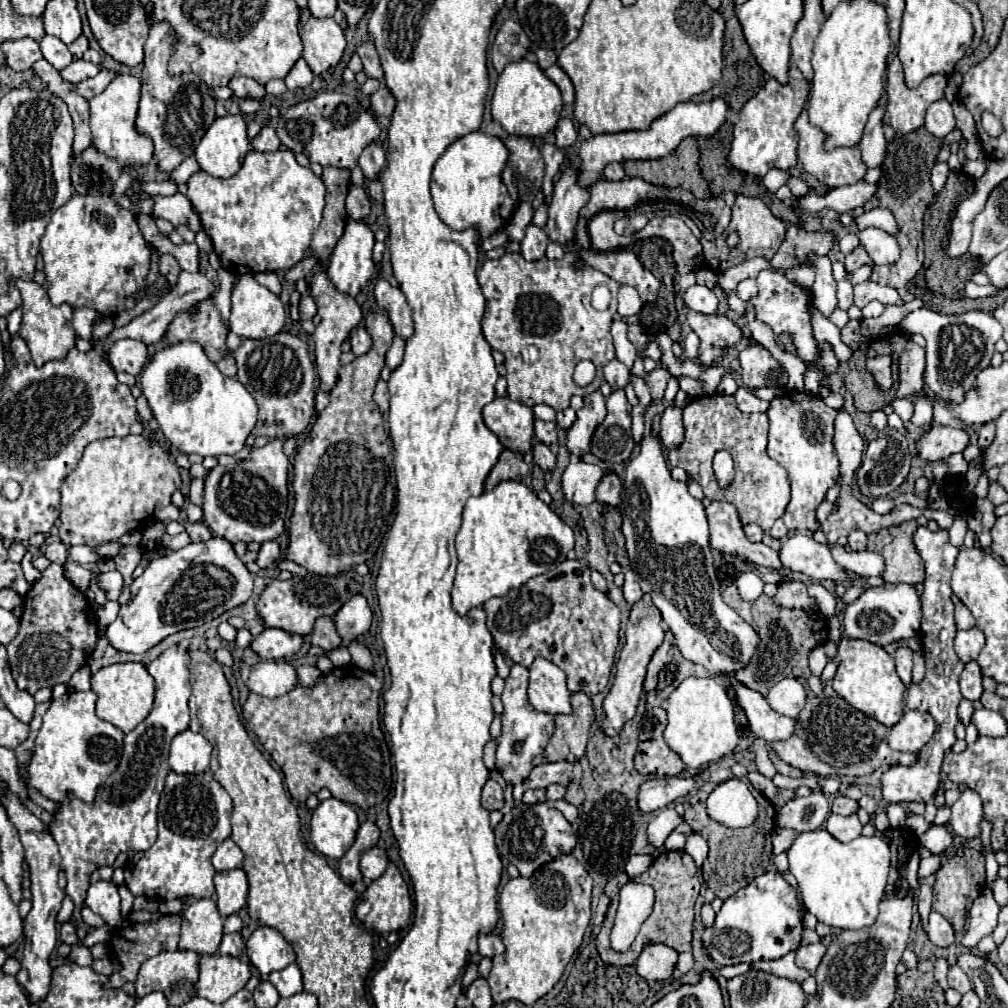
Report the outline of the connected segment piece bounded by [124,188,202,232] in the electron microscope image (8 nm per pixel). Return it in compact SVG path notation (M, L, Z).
M128 188L124 192L124 196L132 202L140 202L140 200L152 200L154 208L152 208L152 218L164 218L168 222L172 222L174 226L180 224L188 224L194 232L198 232L202 228L200 218L192 212L192 204L186 196L182 196L180 192L174 196L150 196L150 194L132 194L132 190Z

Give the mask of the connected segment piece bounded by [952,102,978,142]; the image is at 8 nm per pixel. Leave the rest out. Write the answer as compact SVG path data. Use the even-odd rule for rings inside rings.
M954 102L954 116L956 116L956 128L962 132L964 140L966 142L976 142L978 136L976 136L976 122L972 118L972 114L960 104L960 102Z

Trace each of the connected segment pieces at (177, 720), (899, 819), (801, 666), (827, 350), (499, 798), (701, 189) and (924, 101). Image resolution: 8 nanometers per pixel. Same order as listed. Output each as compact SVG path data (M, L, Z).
M178 646L168 648L152 664L148 664L148 672L156 680L154 708L142 724L124 736L124 752L118 770L110 782L98 788L96 800L92 804L86 804L80 798L68 794L68 802L58 804L54 820L48 824L48 830L60 848L62 870L68 878L66 894L74 900L76 906L84 904L90 874L96 868L114 866L114 860L120 852L148 850L158 836L158 800L170 770L166 764L166 752L174 736L188 730L190 726L188 652L180 652Z
M890 804L886 812L891 828L903 828L905 826L906 814L901 804Z
M728 586L722 592L724 602L736 610L740 614L740 618L744 618L760 636L762 636L762 644L758 646L758 652L754 654L754 660L750 660L750 664L744 670L736 672L738 682L742 682L746 688L756 690L762 696L768 696L770 688L784 680L784 678L810 678L810 670L808 670L808 652L818 646L824 644L828 632L826 632L826 620L820 616L810 616L802 610L788 610L778 606L770 596L762 594L758 600L754 602L744 602L738 596L738 590L732 586Z
M822 344L822 368L826 368L826 374L836 372L836 368L838 368L838 360L828 344Z
M488 780L482 788L482 806L486 810L502 810L504 808L504 790L496 780Z
M686 138L670 156L666 158L660 158L660 160L632 160L632 162L626 162L624 164L624 170L630 178L642 178L650 184L656 184L656 186L668 186L668 188L686 188L690 190L696 198L710 198L710 190L708 190L708 184L706 180L702 178L702 172L700 172L700 164L698 164L698 158L700 158L700 152L698 152L698 144L696 144L696 138Z
M894 58L888 66L888 84L886 84L886 92L888 92L888 106L886 106L886 116L884 116L884 124L892 126L896 130L896 134L908 134L918 130L920 126L924 126L924 116L926 116L926 108L944 98L944 88L948 84L948 78L942 74L934 74L928 76L918 88L908 88L904 84L904 76L902 76L902 62L898 58Z

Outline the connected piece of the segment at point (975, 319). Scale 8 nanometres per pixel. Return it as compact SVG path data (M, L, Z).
M920 308L910 312L902 322L900 328L904 332L920 332L926 338L926 370L924 370L924 384L926 394L916 400L912 422L916 426L930 426L932 424L932 404L934 402L948 402L960 404L964 402L966 394L974 390L976 376L990 366L994 344L1002 338L1002 326L992 314L986 312L966 312L960 316L944 316L930 312L928 308Z

